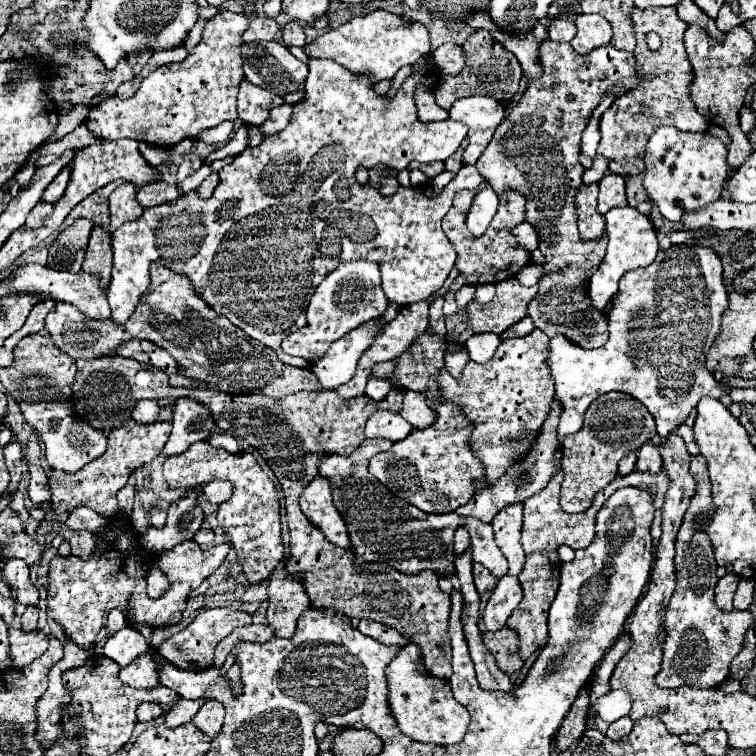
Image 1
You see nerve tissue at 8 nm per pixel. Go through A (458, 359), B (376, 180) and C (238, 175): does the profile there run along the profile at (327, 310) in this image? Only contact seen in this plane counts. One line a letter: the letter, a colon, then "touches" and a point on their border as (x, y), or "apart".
A: apart
B: apart
C: touches (352, 261)

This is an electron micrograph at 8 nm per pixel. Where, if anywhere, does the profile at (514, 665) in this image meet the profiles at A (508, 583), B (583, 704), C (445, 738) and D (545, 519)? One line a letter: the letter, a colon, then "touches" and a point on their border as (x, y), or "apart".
A: touches (496, 630)
B: apart
C: apart
D: touches (518, 641)

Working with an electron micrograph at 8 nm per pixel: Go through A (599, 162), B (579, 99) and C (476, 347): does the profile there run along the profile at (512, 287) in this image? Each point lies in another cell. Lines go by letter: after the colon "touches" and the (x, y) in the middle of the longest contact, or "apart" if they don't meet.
A: apart
B: touches (532, 299)
C: touches (488, 332)

